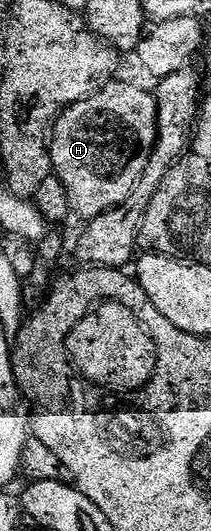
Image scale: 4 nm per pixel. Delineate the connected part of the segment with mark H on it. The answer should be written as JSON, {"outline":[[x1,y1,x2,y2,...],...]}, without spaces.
{"outline":[[112,82,89,98,69,106,55,120,49,132,51,150,51,167,53,174,65,186,65,194,69,196,71,216,80,216,83,222,105,214,109,209,123,204,125,198,137,186,141,174,155,148,157,130,157,110,154,95,135,84,119,84]]}

